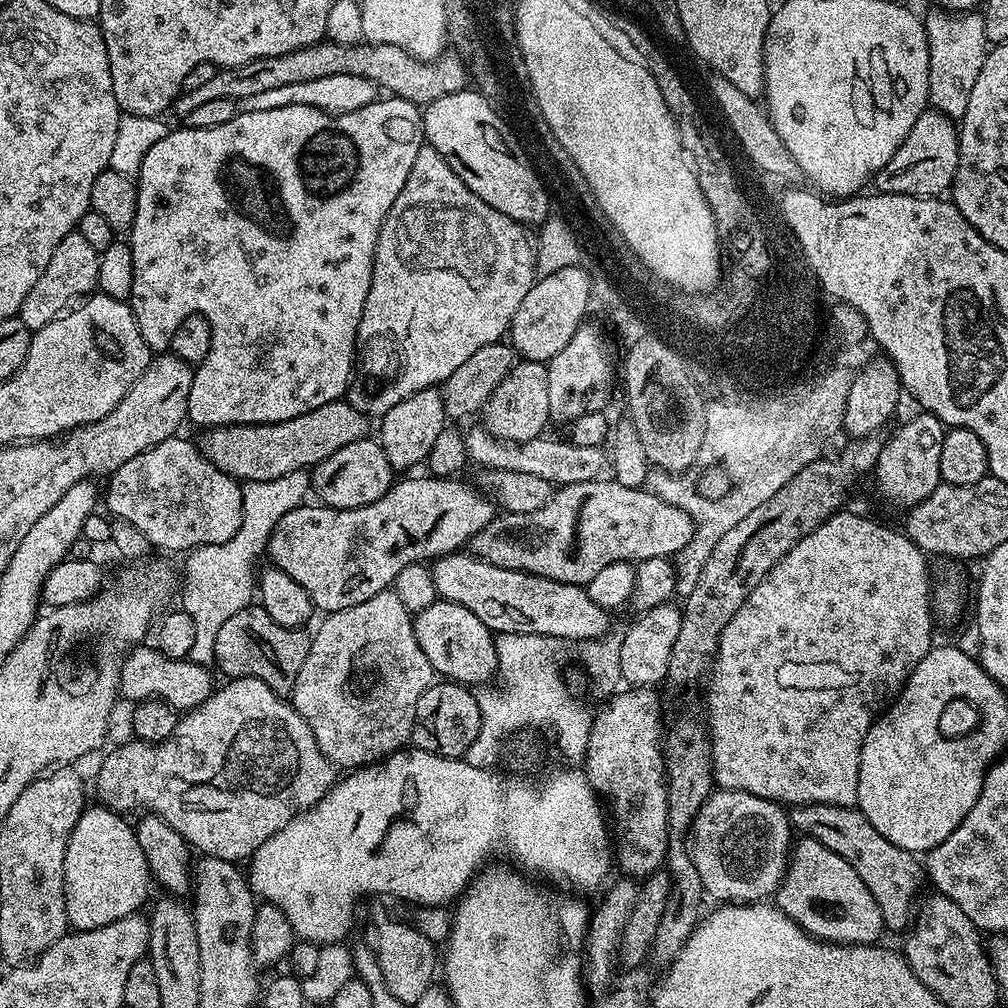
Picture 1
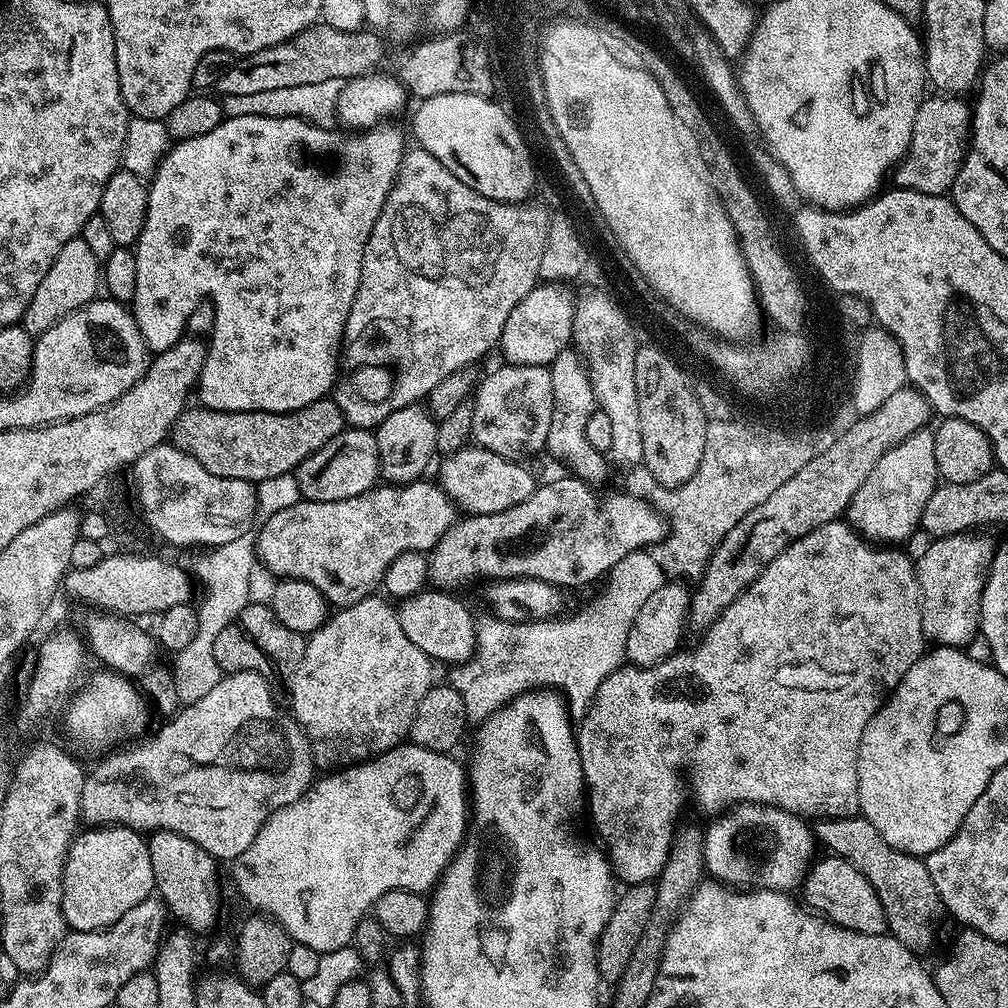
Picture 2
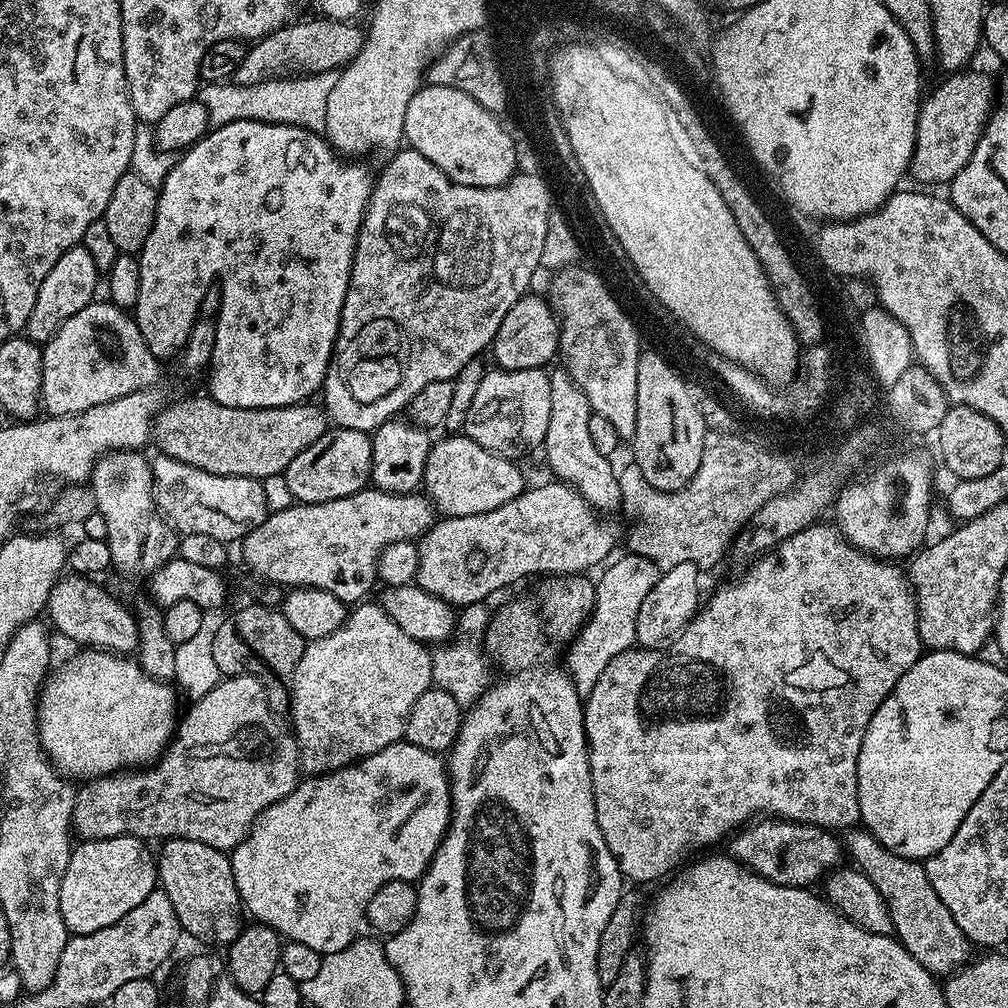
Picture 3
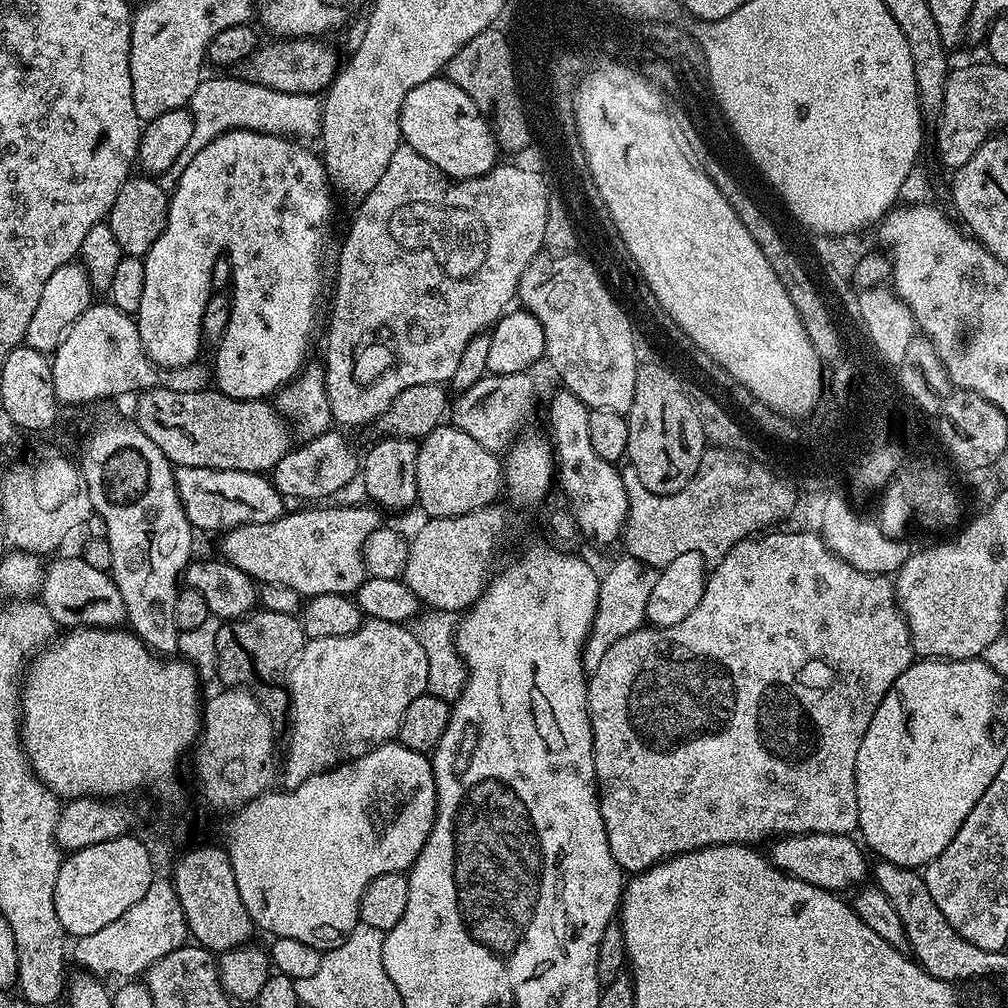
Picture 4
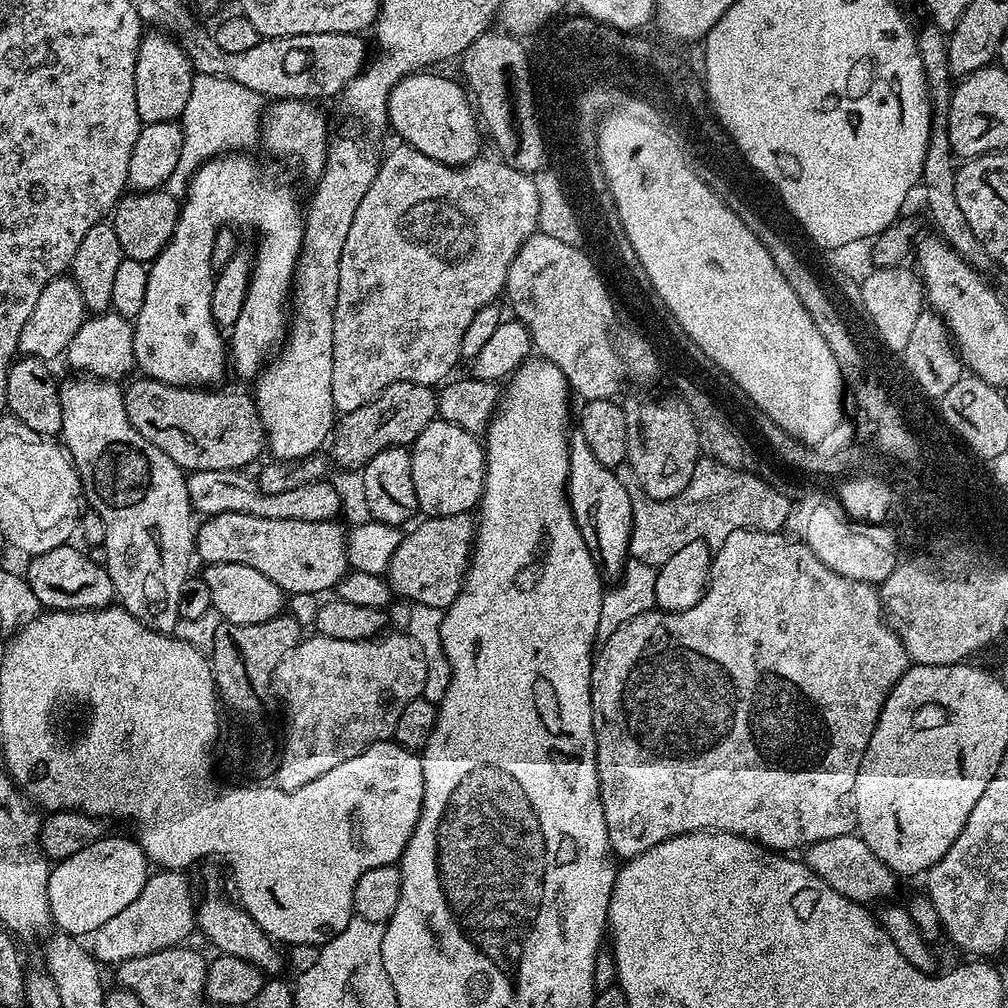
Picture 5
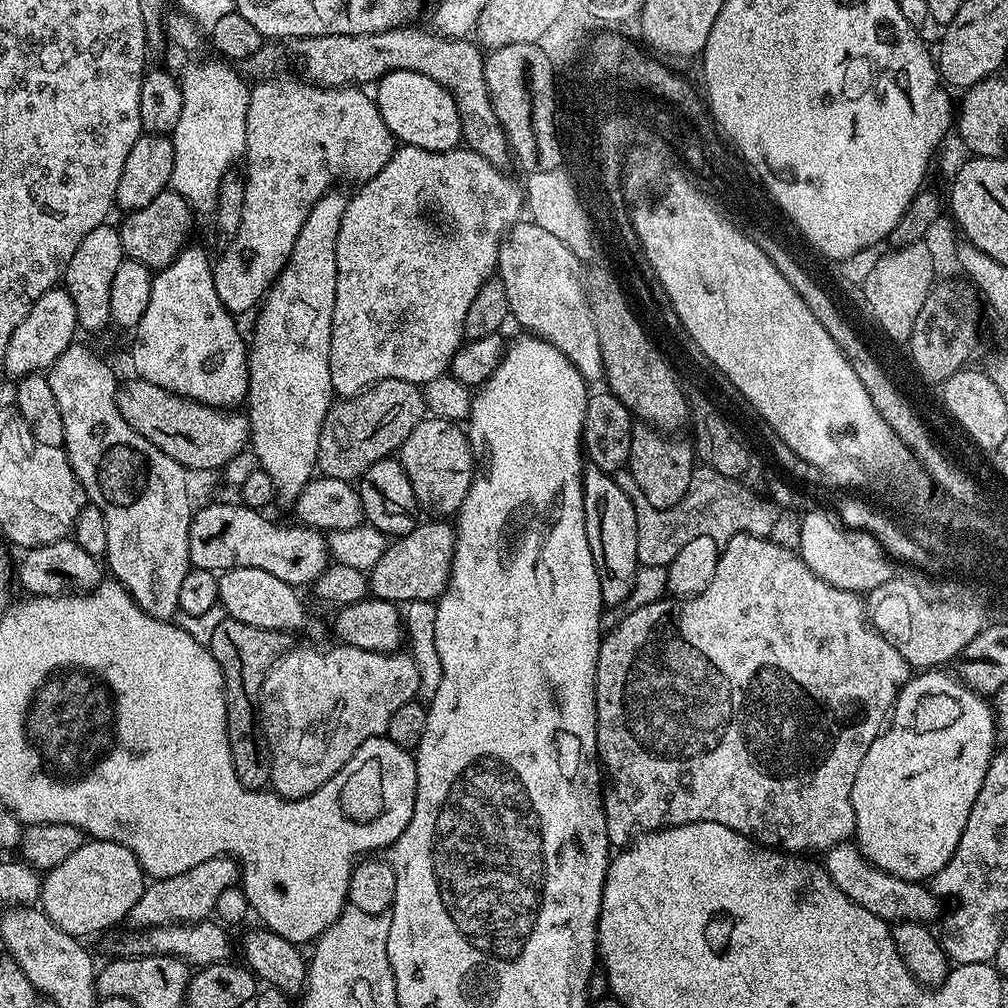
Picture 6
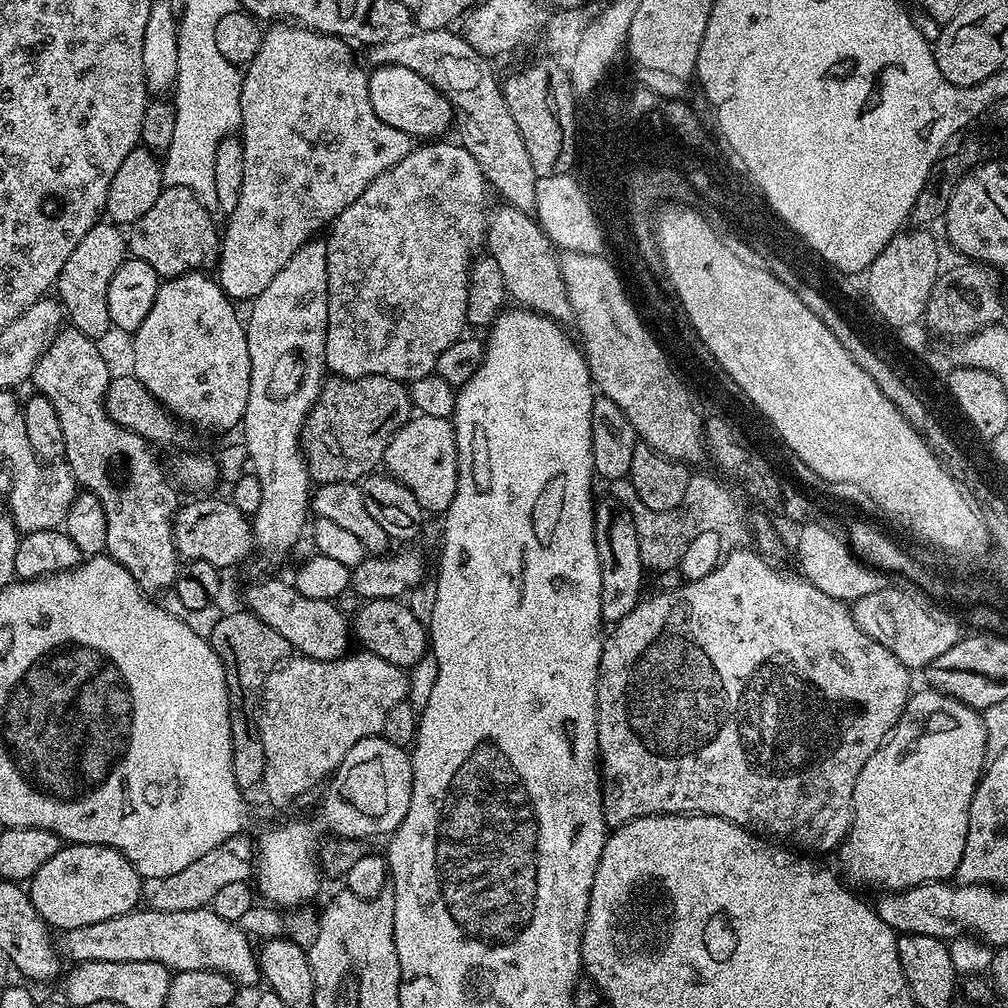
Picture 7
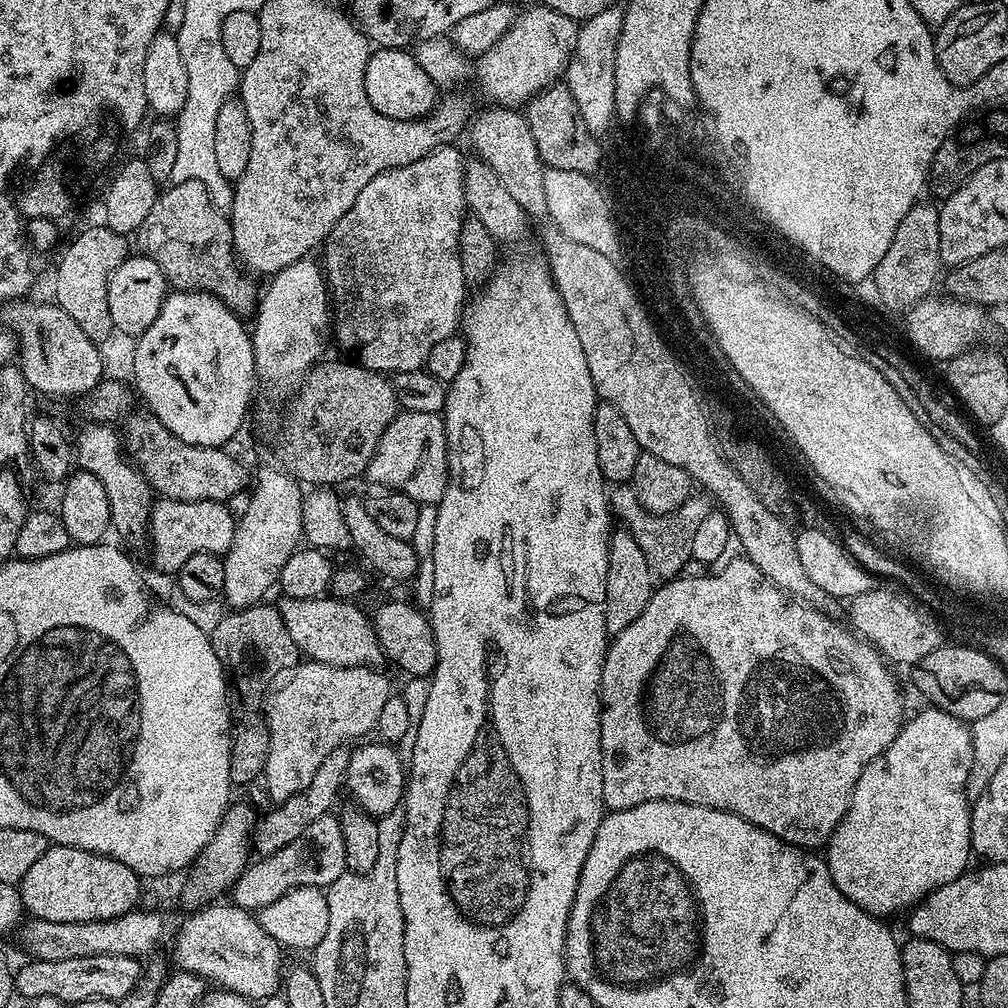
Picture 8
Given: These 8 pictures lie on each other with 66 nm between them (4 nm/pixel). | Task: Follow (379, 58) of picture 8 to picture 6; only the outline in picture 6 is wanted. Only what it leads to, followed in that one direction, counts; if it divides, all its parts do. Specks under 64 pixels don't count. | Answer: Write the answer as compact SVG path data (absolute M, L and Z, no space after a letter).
M394 70L381 77L375 85L374 99L380 112L382 122L392 131L393 136L401 145L409 144L431 152L448 152L451 148L461 147L462 126L460 125L459 110L455 99L443 86L428 78L426 74L414 73L411 70Z

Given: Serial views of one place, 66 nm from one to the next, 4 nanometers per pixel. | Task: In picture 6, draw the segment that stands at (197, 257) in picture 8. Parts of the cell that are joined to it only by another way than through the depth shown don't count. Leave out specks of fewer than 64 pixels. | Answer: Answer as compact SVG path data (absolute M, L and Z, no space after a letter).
M165 190L162 194L158 194L154 202L142 206L142 210L127 213L123 217L125 220L119 221L125 257L134 262L142 262L153 270L165 268L189 243L188 231L192 228L192 216L194 217L193 209L189 208L188 203L178 193Z

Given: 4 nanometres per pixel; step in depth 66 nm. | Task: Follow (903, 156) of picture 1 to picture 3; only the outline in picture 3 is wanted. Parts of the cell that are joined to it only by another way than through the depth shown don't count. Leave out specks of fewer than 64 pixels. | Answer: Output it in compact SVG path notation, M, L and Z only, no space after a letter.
M961 70L945 75L945 80L929 96L927 93L923 97L910 165L910 176L920 183L917 185L951 185L962 166L966 166L970 154L974 154L974 146L988 125L988 118L998 100L998 88L990 77L972 71Z

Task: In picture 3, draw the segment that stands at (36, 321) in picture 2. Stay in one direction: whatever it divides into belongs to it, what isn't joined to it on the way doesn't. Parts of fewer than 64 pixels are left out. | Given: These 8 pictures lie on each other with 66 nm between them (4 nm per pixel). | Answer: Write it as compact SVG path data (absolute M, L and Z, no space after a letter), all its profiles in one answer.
M77 246L66 250L58 262L54 262L50 274L42 278L42 286L38 286L38 298L34 298L34 310L30 310L26 335L29 340L47 342L60 329L66 318L74 318L78 310L97 299L96 283L102 280L102 274L94 266L94 258L90 258L90 250Z

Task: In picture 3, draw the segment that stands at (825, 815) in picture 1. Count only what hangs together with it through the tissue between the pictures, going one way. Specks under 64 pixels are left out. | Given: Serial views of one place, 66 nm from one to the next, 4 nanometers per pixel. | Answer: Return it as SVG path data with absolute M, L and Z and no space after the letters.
M863 826L843 833L842 848L856 859L853 860L855 867L866 874L866 878L874 882L878 894L882 894L890 910L893 933L920 966L937 978L946 978L969 962L972 943L958 929L942 898L934 894L934 886L930 886L930 878L921 861L902 858L902 854L886 850L886 846L882 846L882 842L878 842L878 838Z

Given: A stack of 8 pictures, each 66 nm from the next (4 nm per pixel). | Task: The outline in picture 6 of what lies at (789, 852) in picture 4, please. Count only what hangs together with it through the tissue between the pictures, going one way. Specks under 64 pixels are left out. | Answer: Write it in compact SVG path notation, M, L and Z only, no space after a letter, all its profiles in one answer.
M855 843L834 846L823 857L822 867L830 874L834 886L838 886L842 894L846 894L846 898L858 902L862 910L870 910L870 914L878 918L889 922L909 920L915 924L927 925L931 925L932 920L941 919L941 901L923 883L886 874L884 870L869 862Z

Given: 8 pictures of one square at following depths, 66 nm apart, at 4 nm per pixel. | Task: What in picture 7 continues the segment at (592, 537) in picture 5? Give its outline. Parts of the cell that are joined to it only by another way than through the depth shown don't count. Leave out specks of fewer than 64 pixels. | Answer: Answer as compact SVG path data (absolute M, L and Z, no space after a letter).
M611 494L605 500L597 499L594 510L594 534L598 546L598 562L602 570L602 618L614 626L634 606L638 606L644 592L646 569L642 562L642 550L638 550L638 530L634 518L622 501L614 499Z

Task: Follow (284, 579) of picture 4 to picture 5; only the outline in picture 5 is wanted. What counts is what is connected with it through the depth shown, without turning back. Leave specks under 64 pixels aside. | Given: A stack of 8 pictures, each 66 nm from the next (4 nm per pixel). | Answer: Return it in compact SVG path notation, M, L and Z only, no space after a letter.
M227 512L209 516L197 527L195 555L204 559L205 565L218 562L238 562L266 574L285 594L308 596L311 592L335 589L340 579L350 570L348 566L348 538L346 528L336 520L326 522L298 522L278 518L258 518L250 514Z

